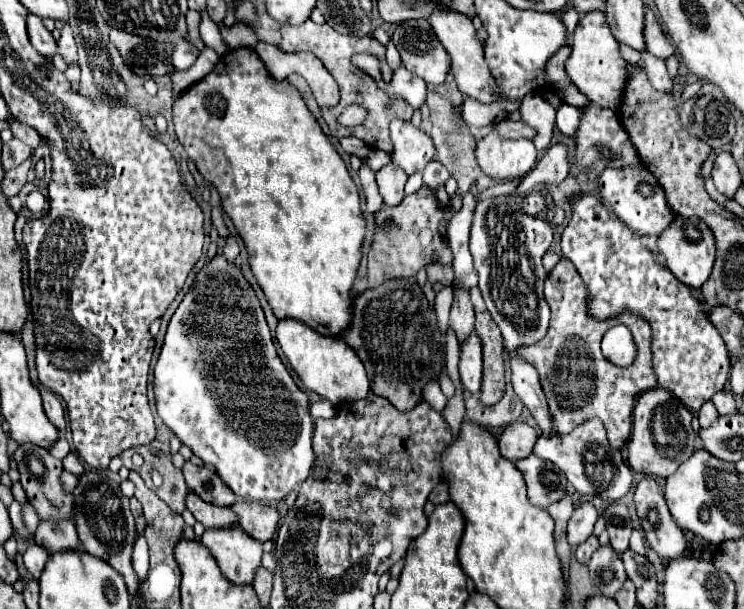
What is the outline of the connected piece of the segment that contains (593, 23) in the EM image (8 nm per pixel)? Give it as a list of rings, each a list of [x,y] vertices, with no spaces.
[[[588,11],[580,19],[580,23],[572,35],[570,47],[572,47],[572,55],[566,63],[566,73],[572,79],[572,83],[592,103],[618,111],[622,97],[624,97],[624,87],[628,81],[628,63],[620,55],[620,45],[608,29],[604,11]]]

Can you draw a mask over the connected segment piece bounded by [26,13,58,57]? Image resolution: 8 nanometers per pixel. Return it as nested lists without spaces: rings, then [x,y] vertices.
[[[28,13],[28,17],[26,17],[26,27],[28,27],[30,43],[32,43],[42,55],[52,57],[58,47],[56,47],[56,41],[54,41],[52,33],[44,27],[42,19],[36,17],[36,15],[32,15],[32,13]]]

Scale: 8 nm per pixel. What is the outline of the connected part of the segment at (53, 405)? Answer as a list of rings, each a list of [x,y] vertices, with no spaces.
[[[40,389],[40,395],[42,395],[42,403],[44,403],[44,411],[46,411],[48,419],[56,425],[60,435],[64,435],[66,423],[64,423],[64,409],[62,409],[60,399],[54,393],[50,393],[48,389]]]

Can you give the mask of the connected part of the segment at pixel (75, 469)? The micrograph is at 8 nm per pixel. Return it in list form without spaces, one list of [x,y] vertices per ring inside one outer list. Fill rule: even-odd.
[[[70,453],[66,459],[62,459],[62,463],[64,463],[64,469],[70,471],[70,473],[74,473],[74,475],[84,475],[86,473],[84,465],[80,463],[80,459],[74,453]]]

